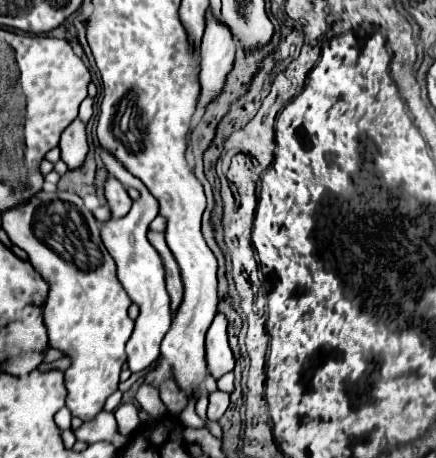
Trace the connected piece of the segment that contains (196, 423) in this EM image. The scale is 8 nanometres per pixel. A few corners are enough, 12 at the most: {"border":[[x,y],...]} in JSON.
{"border":[[191,397],[179,419],[186,427],[204,428],[205,423],[195,412]]}

